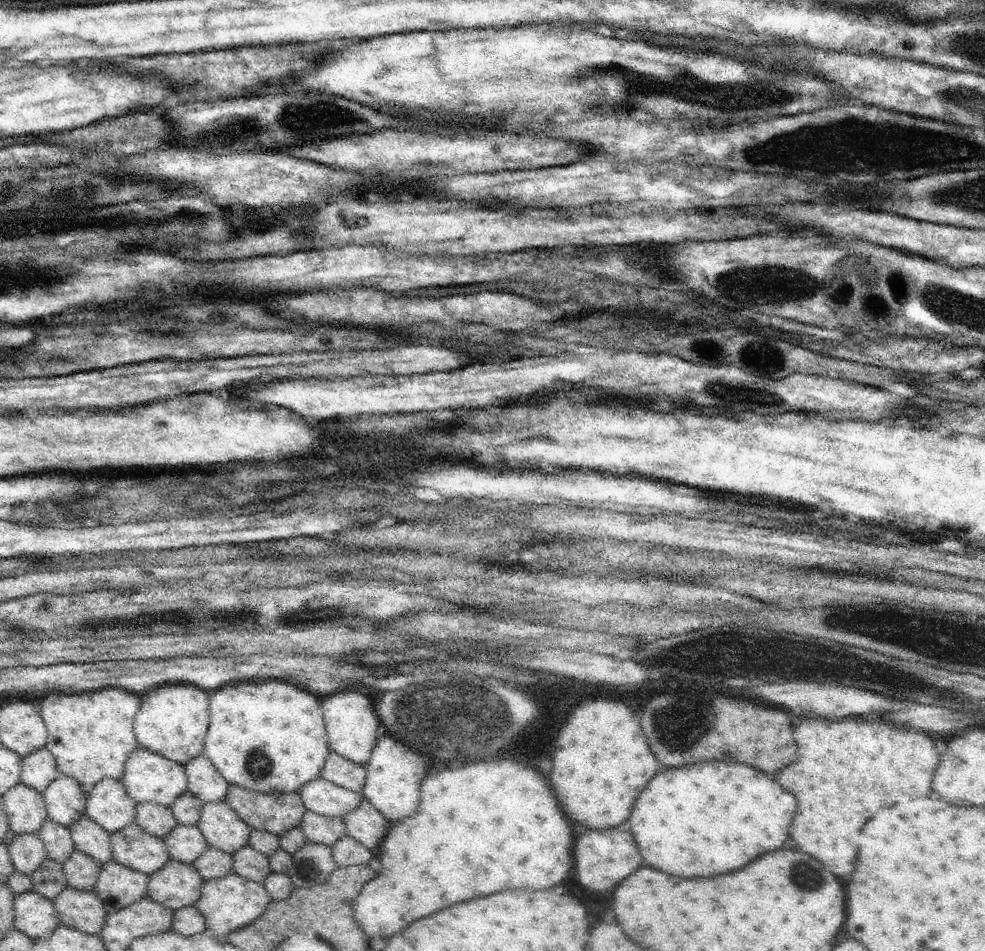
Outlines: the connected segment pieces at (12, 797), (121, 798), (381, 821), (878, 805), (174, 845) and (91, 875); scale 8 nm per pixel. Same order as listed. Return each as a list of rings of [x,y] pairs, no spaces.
[[[21,782],[3,796],[9,829],[15,835],[37,834],[47,818],[45,796]]]
[[[103,778],[87,795],[85,816],[112,835],[135,822],[137,806],[121,780]]]
[[[363,799],[350,814],[343,818],[346,835],[352,836],[356,842],[360,842],[364,848],[378,851],[378,846],[383,843],[386,833],[389,830],[389,824],[368,802]]]
[[[804,717],[799,720],[802,722],[797,722],[794,730],[794,742],[798,746],[796,760],[776,774],[776,782],[798,798],[798,812],[790,828],[790,838],[802,852],[820,860],[824,870],[842,878],[854,872],[860,830],[876,812],[884,812],[884,808],[892,808],[892,804],[904,804],[904,800],[920,800],[920,796],[932,794],[930,782],[940,760],[932,742],[936,737],[910,728],[898,730],[901,727],[892,722],[872,718],[820,720]]]
[[[177,824],[163,840],[170,858],[182,864],[194,864],[207,847],[198,825]]]
[[[74,850],[64,861],[63,870],[70,888],[94,890],[101,865],[92,856]]]

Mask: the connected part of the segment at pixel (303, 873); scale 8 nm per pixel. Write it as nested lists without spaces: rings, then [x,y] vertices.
[[[308,841],[292,855],[287,874],[295,888],[310,888],[322,884],[336,868],[333,847]]]

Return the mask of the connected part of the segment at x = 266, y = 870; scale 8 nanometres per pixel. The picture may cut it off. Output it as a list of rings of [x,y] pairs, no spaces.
[[[244,846],[233,854],[233,872],[240,874],[246,880],[264,883],[272,874],[269,857],[258,852],[254,846]]]

